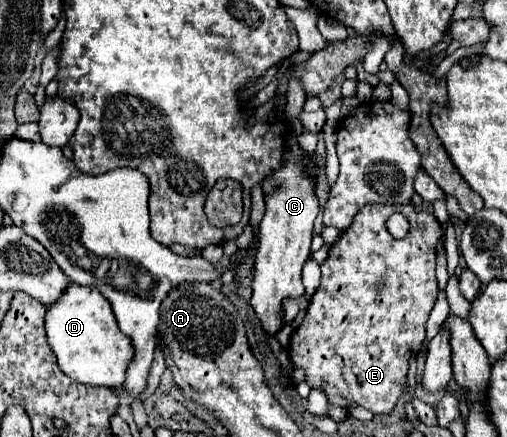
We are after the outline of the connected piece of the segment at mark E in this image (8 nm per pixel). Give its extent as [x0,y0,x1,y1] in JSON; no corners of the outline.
[290,203,444,415]

